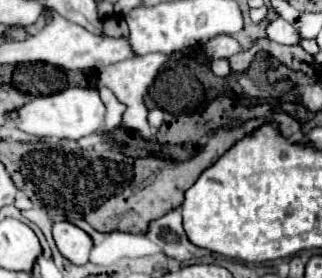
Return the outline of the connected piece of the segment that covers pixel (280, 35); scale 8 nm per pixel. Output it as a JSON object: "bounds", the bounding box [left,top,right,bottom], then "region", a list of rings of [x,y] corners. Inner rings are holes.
{"bounds":[267,18,301,44],"region":[[[275,18],[275,20],[267,22],[267,36],[279,44],[299,44],[299,40],[301,40],[299,32],[283,18]]]}

